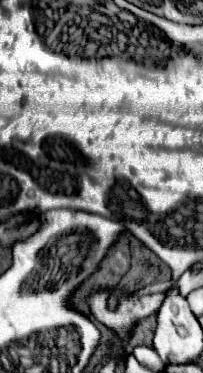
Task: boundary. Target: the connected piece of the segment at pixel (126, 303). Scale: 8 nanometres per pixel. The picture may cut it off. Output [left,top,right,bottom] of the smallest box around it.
[90,291,164,339]

